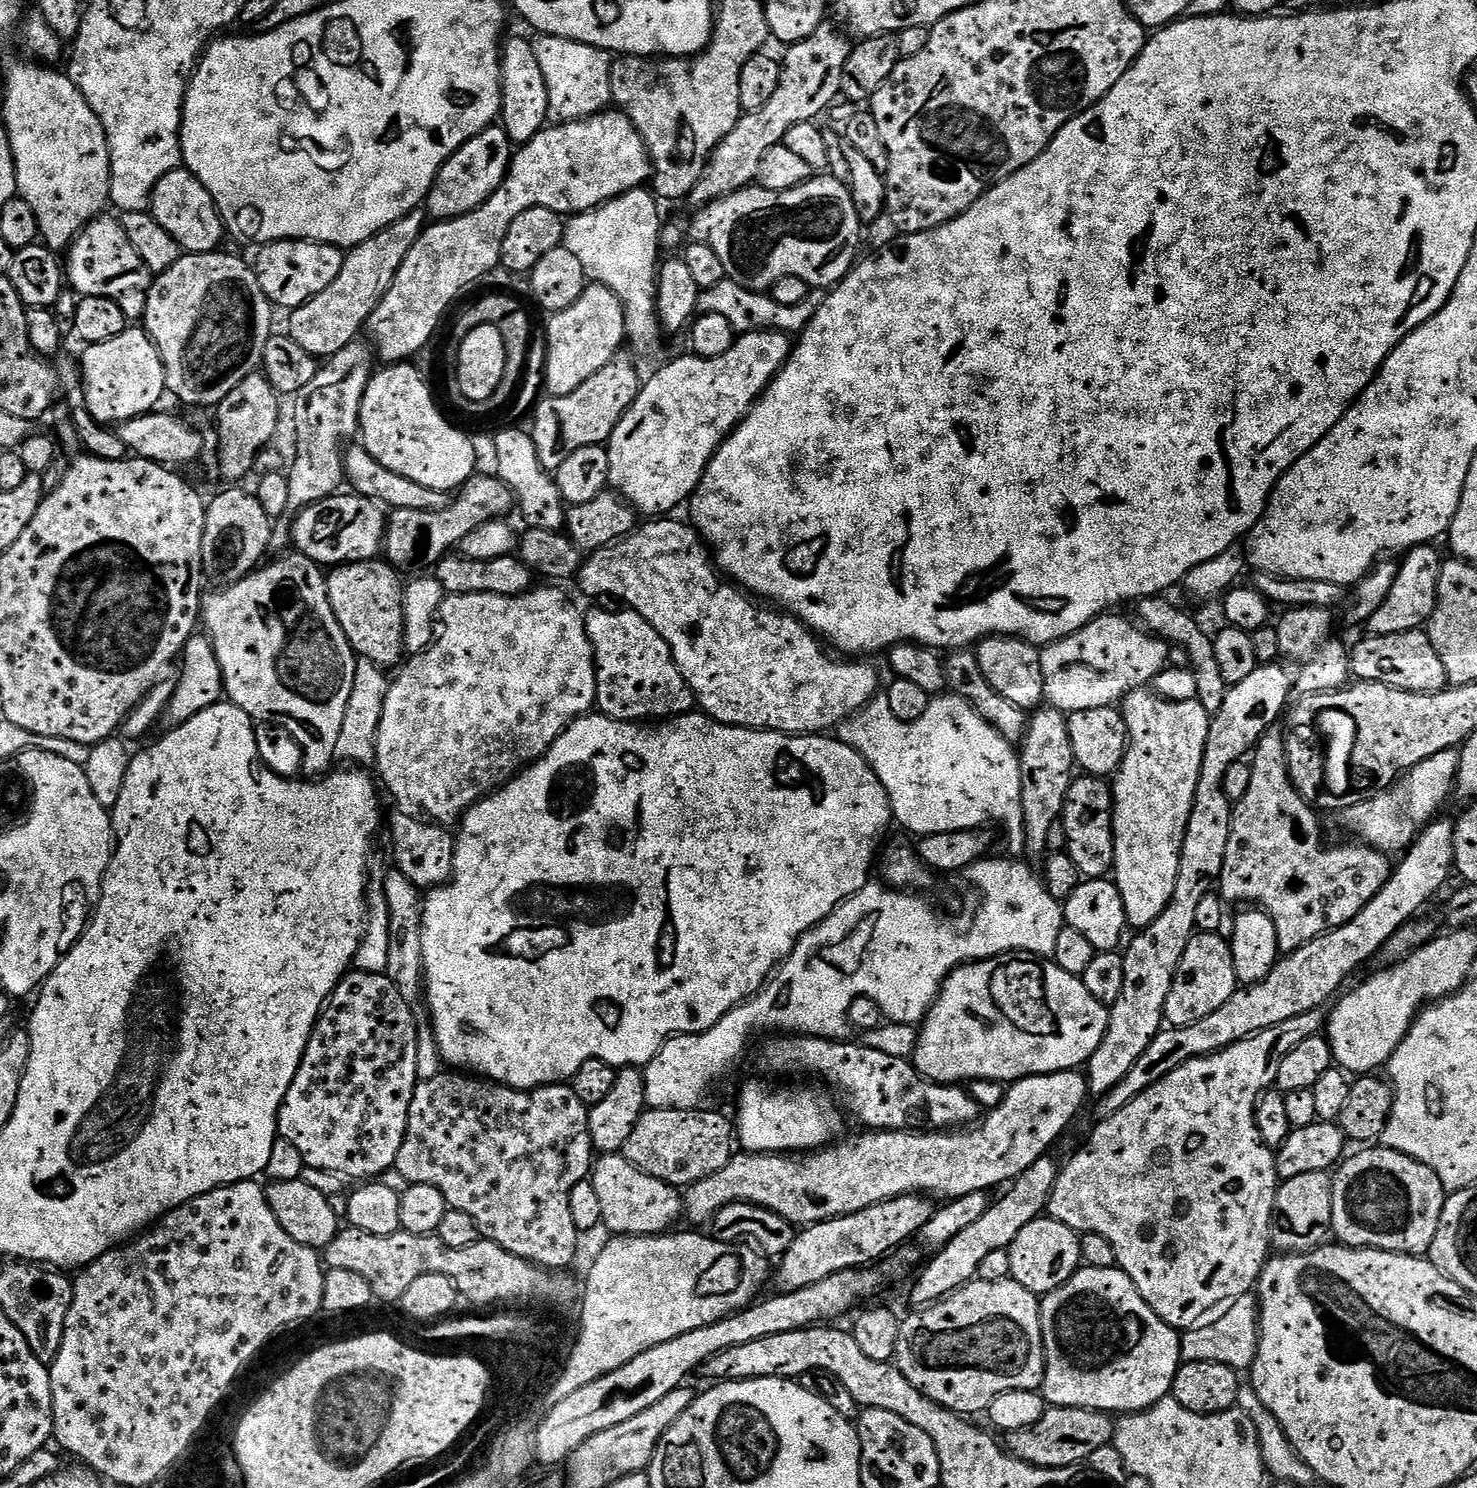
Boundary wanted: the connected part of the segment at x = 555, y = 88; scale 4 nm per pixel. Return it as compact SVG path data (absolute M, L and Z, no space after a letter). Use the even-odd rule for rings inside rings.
M537 35L534 40L534 55L542 65L542 75L546 78L546 94L550 94L549 117L556 122L584 120L605 111L613 103L612 98L612 62L613 53L604 48L595 48L570 38L561 36Z

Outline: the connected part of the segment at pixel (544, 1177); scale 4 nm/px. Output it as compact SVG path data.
M464 1074L452 1075L456 1076L436 1076L433 1080L421 1079L417 1083L416 1093L410 1102L406 1138L402 1142L402 1150L398 1150L395 1172L402 1174L402 1178L406 1178L409 1184L434 1186L434 1190L442 1190L442 1198L446 1198L449 1208L462 1210L462 1214L470 1214L470 1218L474 1218L474 1223L478 1225L481 1237L502 1246L510 1254L529 1260L536 1267L545 1270L570 1267L576 1260L576 1251L579 1250L582 1240L582 1234L574 1226L574 1217L570 1215L570 1190L574 1190L578 1182L589 1179L594 1167L594 1149L588 1121L589 1105L584 1104L582 1098L578 1098L578 1094L574 1094L574 1090L567 1083L521 1090L507 1088L504 1084L489 1082L484 1078L469 1078Z

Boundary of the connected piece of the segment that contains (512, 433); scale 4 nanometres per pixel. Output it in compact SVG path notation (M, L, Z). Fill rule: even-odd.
M504 428L496 436L496 469L495 475L500 483L512 491L518 501L518 512L528 519L528 528L561 531L566 524L566 505L558 490L553 473L548 472L538 458L538 450L532 441L531 431L520 428Z

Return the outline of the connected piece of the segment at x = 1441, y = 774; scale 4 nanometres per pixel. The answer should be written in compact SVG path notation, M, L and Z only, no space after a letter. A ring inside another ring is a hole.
M1451 748L1442 750L1442 754L1434 754L1434 758L1426 758L1426 762L1418 762L1418 766L1403 773L1391 788L1377 791L1371 800L1364 800L1347 809L1349 826L1360 835L1357 837L1363 843L1380 852L1403 853L1411 848L1412 841L1420 835L1422 829L1437 819L1439 812L1436 811L1453 791L1459 761L1459 751Z

